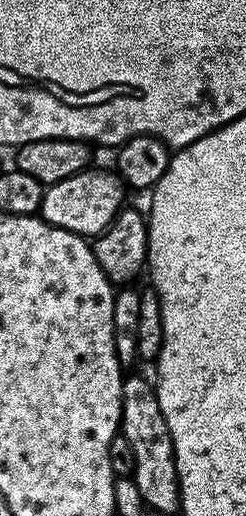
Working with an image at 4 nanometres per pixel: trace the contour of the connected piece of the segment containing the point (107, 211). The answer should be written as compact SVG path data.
M87 168L56 184L46 187L40 216L56 228L64 228L73 234L97 236L108 229L119 210L123 209L122 190L124 183L117 173Z

